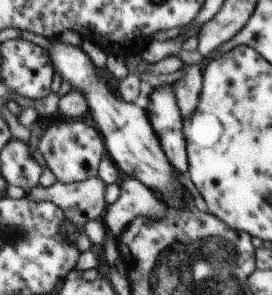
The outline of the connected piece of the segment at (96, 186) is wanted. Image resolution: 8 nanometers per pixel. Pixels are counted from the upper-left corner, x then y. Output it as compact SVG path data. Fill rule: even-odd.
M93 177L69 184L56 182L50 187L38 184L26 192L26 197L33 202L50 202L60 207L79 232L76 248L82 253L92 246L85 233L85 225L90 220L102 219L107 209L105 187L106 184L100 178Z

